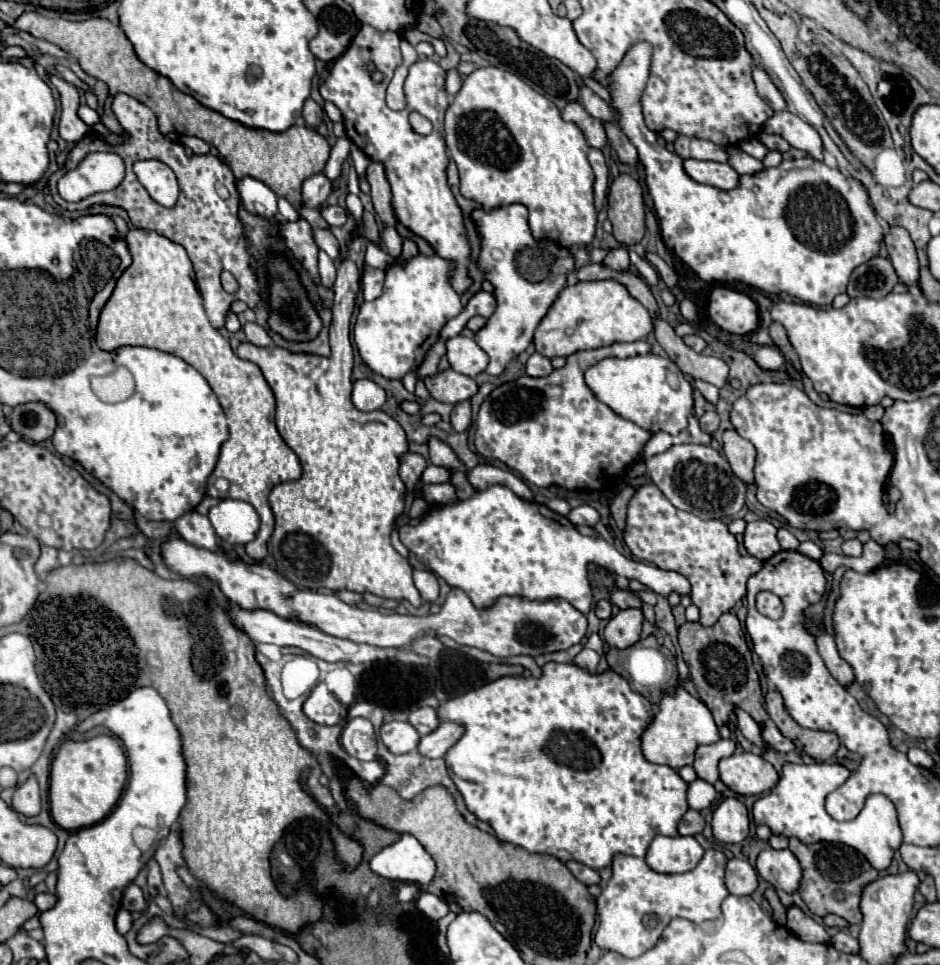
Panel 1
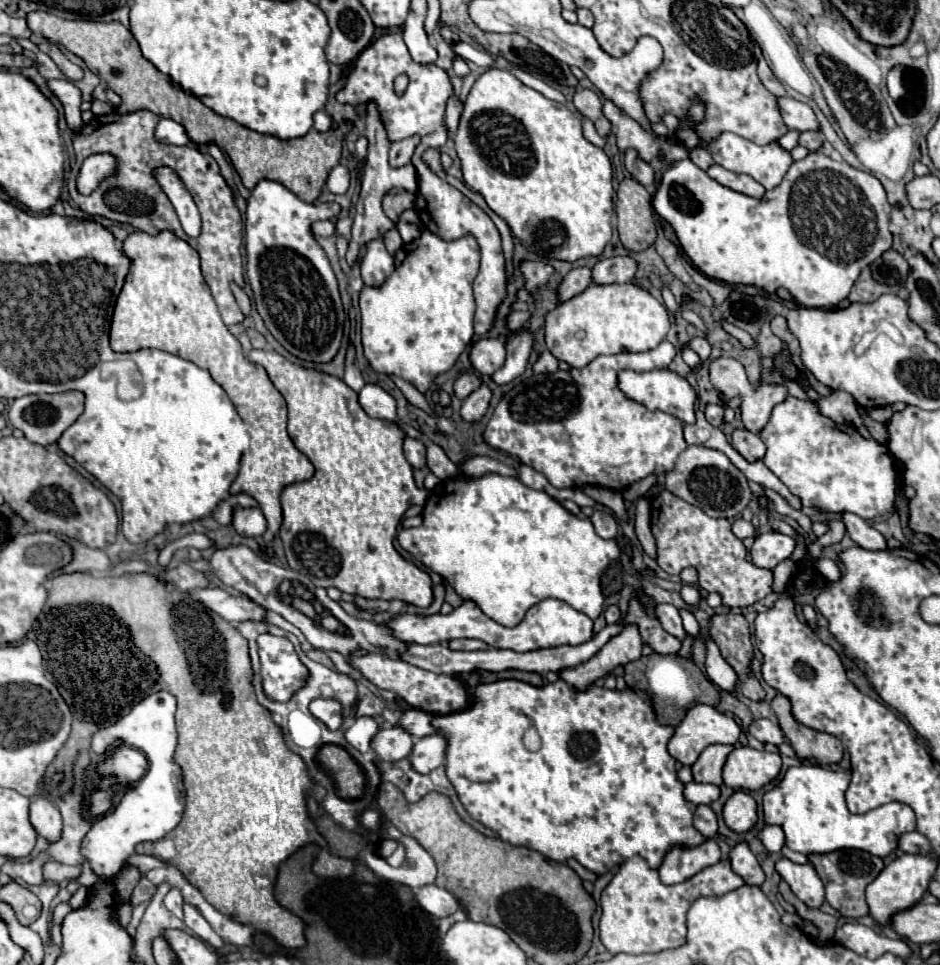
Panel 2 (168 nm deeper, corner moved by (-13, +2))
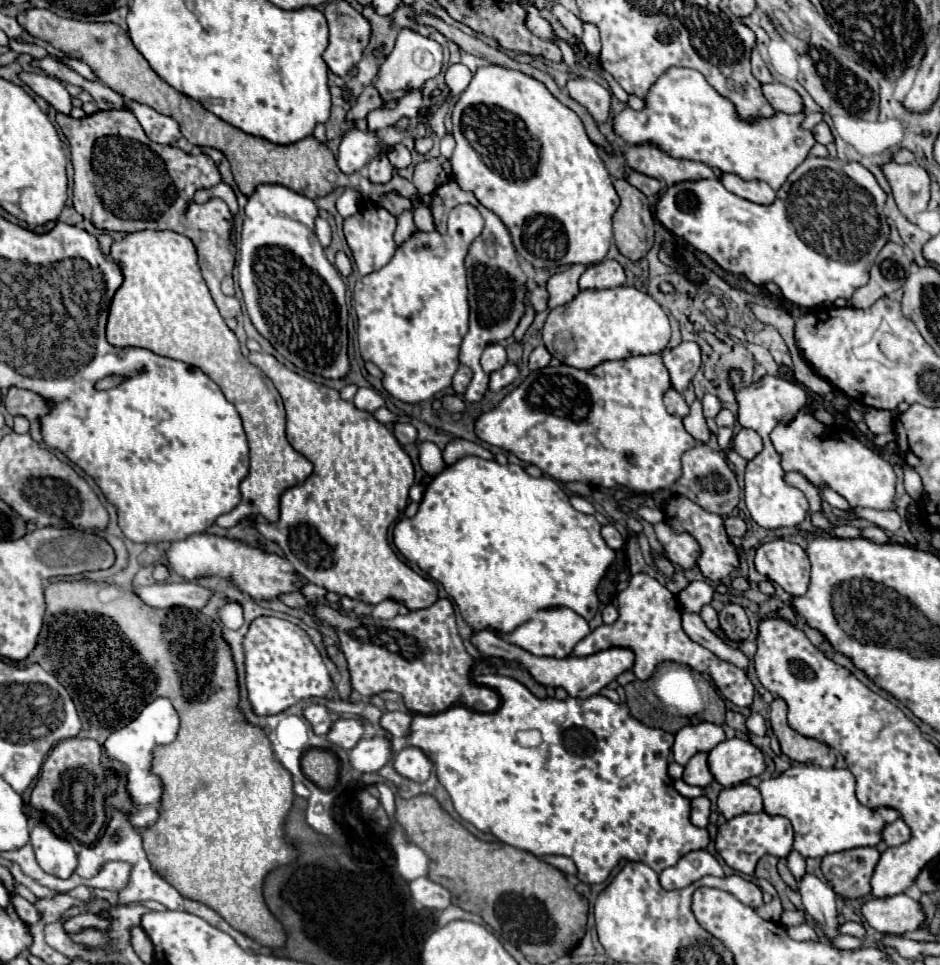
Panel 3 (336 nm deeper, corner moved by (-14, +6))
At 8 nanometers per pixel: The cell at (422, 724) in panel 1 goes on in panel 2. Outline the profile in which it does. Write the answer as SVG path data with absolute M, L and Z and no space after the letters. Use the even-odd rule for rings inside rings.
M407 709L403 713L403 719L401 719L401 727L405 731L409 731L413 737L427 737L427 735L433 735L435 729L431 729L431 721L433 721L433 715L423 711L423 709Z

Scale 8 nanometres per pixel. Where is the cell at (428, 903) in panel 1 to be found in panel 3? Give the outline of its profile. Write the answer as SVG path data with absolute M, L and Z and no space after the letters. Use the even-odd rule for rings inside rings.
M420 877L420 879L410 881L410 893L412 893L414 901L422 903L428 909L438 909L438 911L446 909L452 899L448 889L444 889L438 883L432 883L428 877Z

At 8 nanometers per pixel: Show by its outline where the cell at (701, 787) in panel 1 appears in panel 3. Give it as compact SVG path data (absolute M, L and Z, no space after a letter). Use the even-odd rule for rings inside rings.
M676 779L676 781L674 781L674 789L676 789L682 797L686 797L686 799L694 799L694 797L700 797L700 795L704 793L704 789L700 789L700 787L692 787L692 785L686 785L682 779Z

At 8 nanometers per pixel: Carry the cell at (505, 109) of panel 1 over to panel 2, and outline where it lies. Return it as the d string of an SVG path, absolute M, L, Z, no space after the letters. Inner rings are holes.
M491 67L471 87L453 139L465 185L485 197L487 205L507 221L529 251L539 257L565 261L589 255L599 257L603 253L611 241L613 167L605 151L585 139L579 115L571 113L563 103L551 101L523 85L511 71Z

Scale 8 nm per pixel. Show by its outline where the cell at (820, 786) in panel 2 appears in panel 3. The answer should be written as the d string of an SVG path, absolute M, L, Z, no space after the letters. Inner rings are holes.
M792 765L778 777L760 783L764 811L790 819L794 827L794 849L802 857L824 857L854 847L874 847L882 839L882 827L900 815L894 809L870 809L860 805L854 793L856 781L848 769Z

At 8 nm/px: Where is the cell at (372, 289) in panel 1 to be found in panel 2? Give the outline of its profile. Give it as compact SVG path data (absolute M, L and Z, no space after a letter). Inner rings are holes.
M383 239L367 243L365 255L361 259L361 277L365 285L383 285L387 277L395 271L393 257L387 253Z

